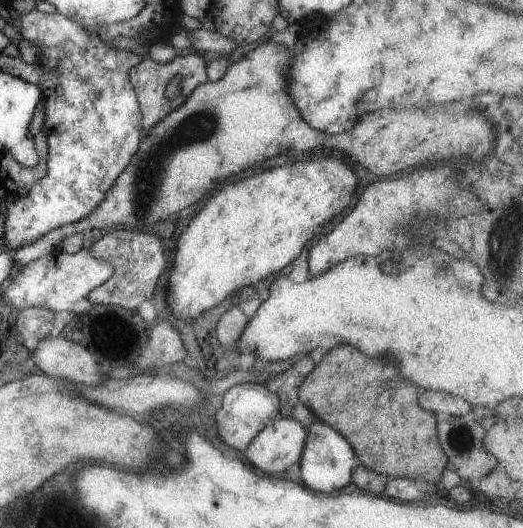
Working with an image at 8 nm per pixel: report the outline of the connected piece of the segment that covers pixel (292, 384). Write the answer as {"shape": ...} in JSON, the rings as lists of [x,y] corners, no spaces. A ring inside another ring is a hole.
{"shape":[[[309,354],[298,356],[292,368],[273,374],[265,386],[278,396],[278,417],[296,420],[307,428],[316,420],[314,413],[298,397],[298,388],[306,376],[314,369]]]}

